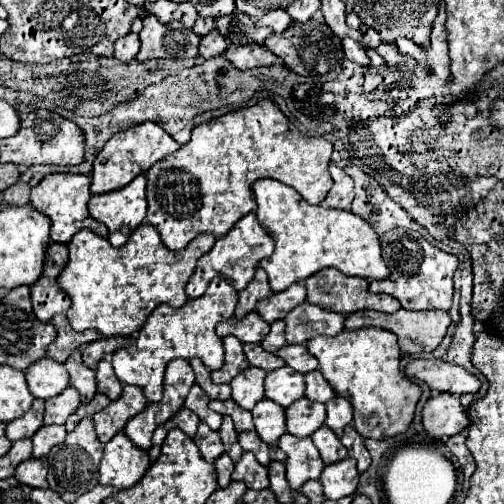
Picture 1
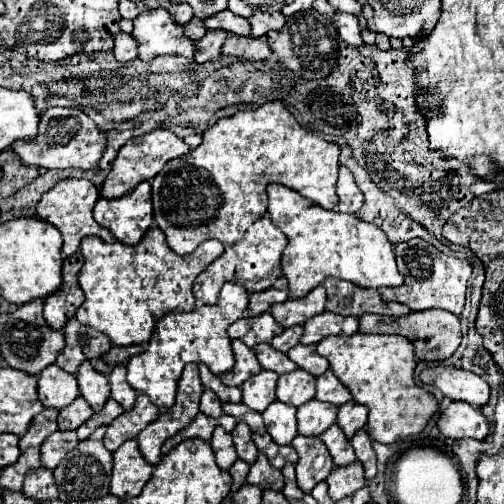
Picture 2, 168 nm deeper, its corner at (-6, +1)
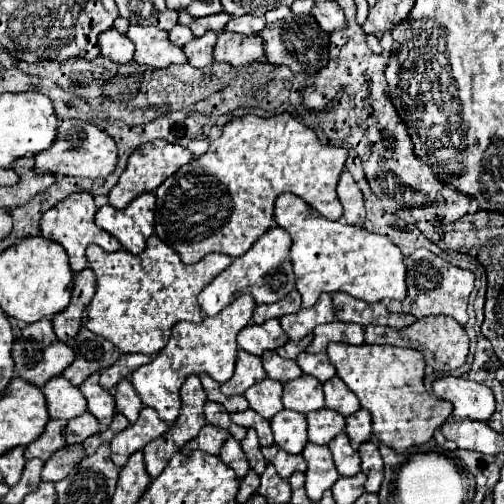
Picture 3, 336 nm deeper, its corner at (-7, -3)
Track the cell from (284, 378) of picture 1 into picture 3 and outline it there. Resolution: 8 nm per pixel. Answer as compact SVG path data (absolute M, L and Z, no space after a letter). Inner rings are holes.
M301 375L283 385L283 405L299 413L309 413L325 407L323 387L311 375Z

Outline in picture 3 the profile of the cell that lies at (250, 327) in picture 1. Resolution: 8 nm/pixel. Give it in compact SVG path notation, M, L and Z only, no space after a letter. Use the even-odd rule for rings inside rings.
M277 319L265 321L263 325L251 323L245 329L241 329L237 335L239 347L247 353L253 353L253 355L261 355L267 349L277 349L279 345L285 345L287 339L289 337L283 333Z

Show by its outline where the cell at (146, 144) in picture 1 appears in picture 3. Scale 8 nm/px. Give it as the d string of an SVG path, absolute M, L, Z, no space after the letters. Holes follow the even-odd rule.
M163 139L157 141L149 141L141 147L137 147L127 161L127 169L121 173L117 185L109 191L109 205L113 205L115 209L123 209L127 207L135 197L139 197L145 191L155 191L169 175L173 175L181 165L189 163L193 159L193 153L181 145L173 145L167 143Z

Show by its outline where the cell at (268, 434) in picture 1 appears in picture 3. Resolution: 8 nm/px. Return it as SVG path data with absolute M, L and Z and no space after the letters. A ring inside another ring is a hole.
M279 411L271 419L271 429L275 435L275 443L287 453L301 453L307 443L307 423L305 415L297 411Z

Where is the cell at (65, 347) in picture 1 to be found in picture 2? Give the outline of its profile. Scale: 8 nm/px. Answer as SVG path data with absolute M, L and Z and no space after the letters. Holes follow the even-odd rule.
M72 317L66 323L64 337L66 337L66 349L58 355L56 365L72 375L78 371L78 365L82 365L82 361L98 359L112 347L110 339L104 333L98 333L96 329L78 323L76 317Z

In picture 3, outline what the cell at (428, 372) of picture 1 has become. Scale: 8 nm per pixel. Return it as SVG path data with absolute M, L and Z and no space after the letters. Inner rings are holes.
M437 377L433 381L433 393L439 399L453 403L453 417L471 417L477 421L487 421L495 411L493 391L477 381L463 377Z

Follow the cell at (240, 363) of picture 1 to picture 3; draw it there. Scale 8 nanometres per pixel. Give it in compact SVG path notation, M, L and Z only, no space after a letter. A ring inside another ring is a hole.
M239 349L235 375L221 385L221 393L223 395L243 395L251 385L263 379L265 379L265 369L261 365L261 357Z

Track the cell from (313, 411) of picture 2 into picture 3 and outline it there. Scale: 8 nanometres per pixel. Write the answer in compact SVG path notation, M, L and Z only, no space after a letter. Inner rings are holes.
M331 409L311 411L305 417L307 417L309 441L317 443L317 445L327 445L345 427L345 417Z

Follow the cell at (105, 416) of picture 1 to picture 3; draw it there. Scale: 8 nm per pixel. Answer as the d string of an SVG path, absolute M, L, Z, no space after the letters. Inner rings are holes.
M143 407L137 423L133 423L127 429L123 429L121 433L117 433L113 437L113 441L109 443L111 445L111 461L117 467L123 467L123 463L127 463L131 453L141 451L149 441L167 433L167 429L169 429L169 425L157 417L155 409Z

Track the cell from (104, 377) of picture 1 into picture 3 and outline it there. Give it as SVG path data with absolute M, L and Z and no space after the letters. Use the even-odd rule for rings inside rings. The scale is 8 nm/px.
M125 377L123 381L119 381L119 385L113 391L115 391L117 413L123 413L129 419L129 423L135 423L143 403L141 403L139 395L135 393L135 387L131 385L131 381Z

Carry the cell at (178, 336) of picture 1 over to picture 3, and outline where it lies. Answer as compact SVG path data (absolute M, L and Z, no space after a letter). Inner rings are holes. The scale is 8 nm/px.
M243 293L233 303L227 305L221 313L215 317L205 317L201 323L175 323L171 329L171 337L167 345L155 355L155 359L149 365L141 365L131 373L131 383L141 397L143 405L153 407L163 421L169 425L177 419L181 409L179 389L189 375L207 373L217 383L225 383L233 371L237 361L237 333L245 325L251 323L251 315L255 309L255 301L251 295Z

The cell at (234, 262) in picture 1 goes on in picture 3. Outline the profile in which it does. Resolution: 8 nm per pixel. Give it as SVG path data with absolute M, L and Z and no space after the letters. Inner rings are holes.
M273 225L269 227L249 251L245 251L241 257L233 259L233 263L219 273L209 285L203 287L199 293L199 305L207 315L217 315L225 305L229 305L235 297L249 293L257 303L273 303L285 297L291 289L295 289L295 275L291 269L291 259L289 259L289 247L291 247L291 237L285 229Z

